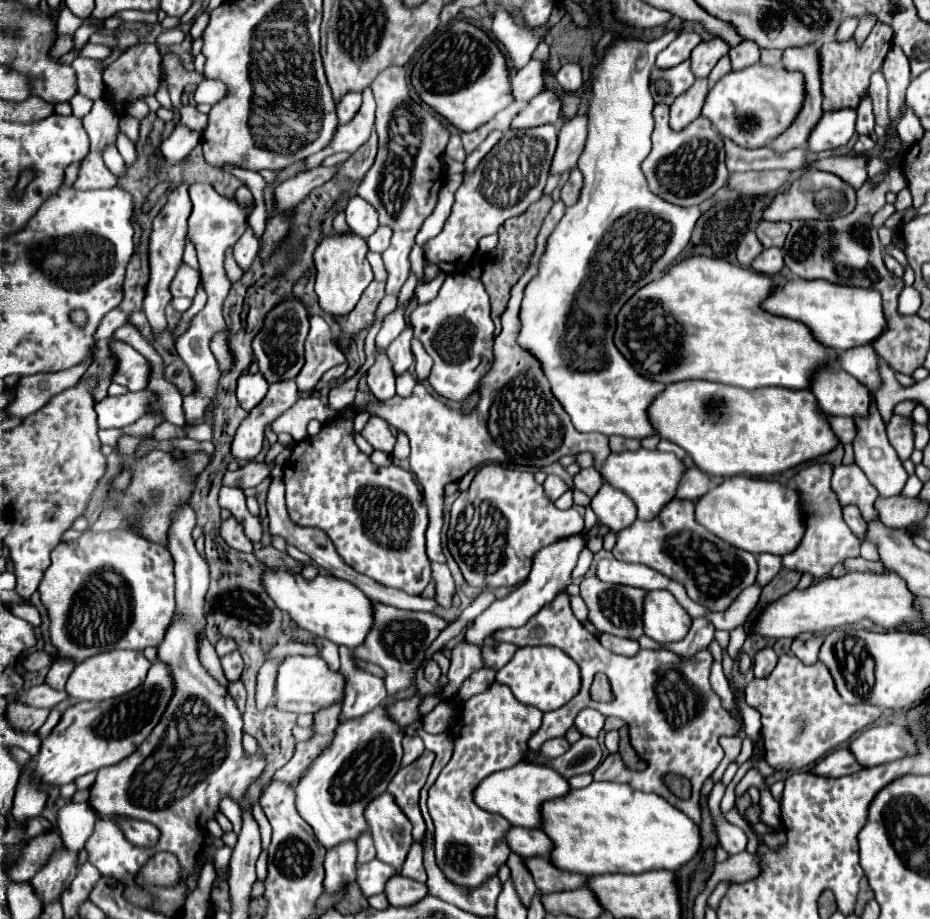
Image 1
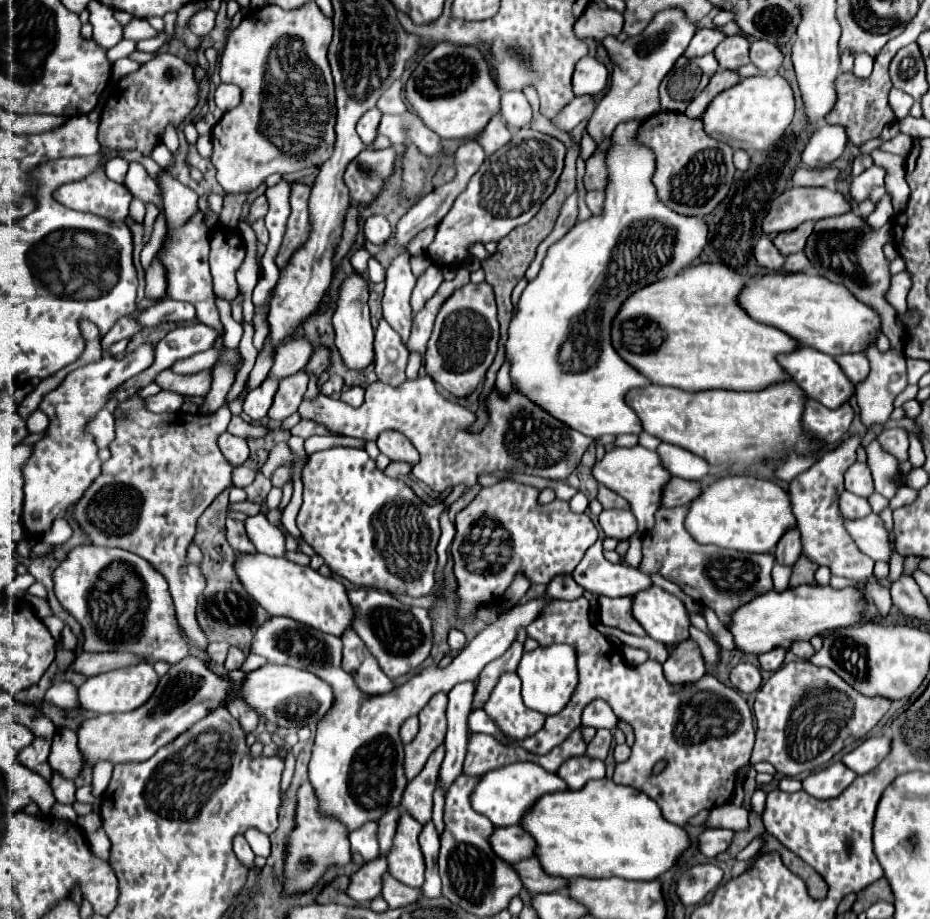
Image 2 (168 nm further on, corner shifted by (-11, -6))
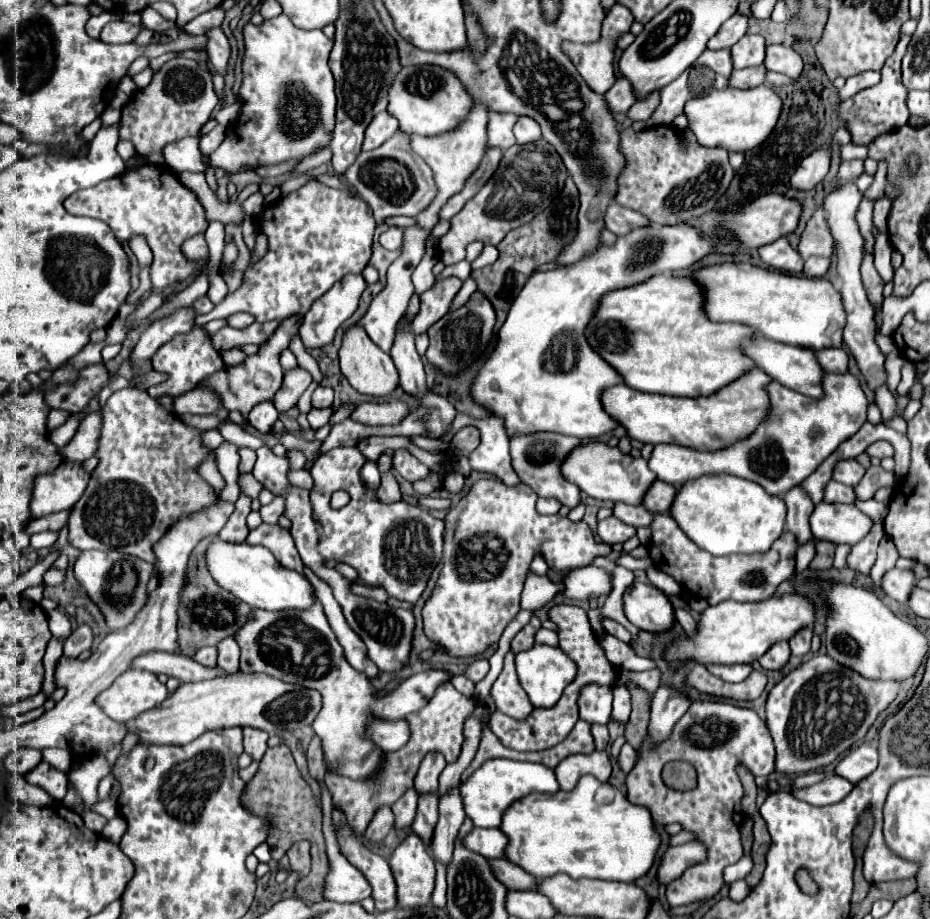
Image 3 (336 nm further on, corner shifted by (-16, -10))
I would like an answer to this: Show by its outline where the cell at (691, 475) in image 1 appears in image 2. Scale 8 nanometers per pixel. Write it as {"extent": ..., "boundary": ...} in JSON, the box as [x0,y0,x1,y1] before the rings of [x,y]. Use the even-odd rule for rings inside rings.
{"extent":[663,478,703,508],"boundary":[[[673,478],[671,484],[663,490],[663,506],[675,508],[675,506],[691,504],[695,498],[701,496],[701,492],[703,492],[703,484],[701,482]]]}

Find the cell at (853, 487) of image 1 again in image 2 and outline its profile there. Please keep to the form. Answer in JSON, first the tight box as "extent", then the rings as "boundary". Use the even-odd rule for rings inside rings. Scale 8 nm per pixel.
{"extent":[845,462,875,498],"boundary":[[[855,462],[847,472],[845,472],[845,490],[869,498],[875,488],[873,488],[873,478],[871,478],[871,470],[867,464]]]}

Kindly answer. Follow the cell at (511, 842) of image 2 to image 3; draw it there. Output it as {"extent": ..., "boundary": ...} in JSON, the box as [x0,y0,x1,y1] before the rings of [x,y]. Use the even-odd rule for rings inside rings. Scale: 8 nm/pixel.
{"extent":[462,828,506,858],"boundary":[[[472,828],[462,838],[464,848],[484,856],[484,858],[504,858],[506,848],[506,836],[498,828]]]}

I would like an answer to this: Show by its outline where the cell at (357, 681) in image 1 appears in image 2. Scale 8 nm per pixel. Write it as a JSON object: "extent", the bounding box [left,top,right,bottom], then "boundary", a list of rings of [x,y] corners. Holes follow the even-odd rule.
{"extent":[343,630,393,696],"boundary":[[[353,630],[343,636],[343,670],[353,676],[357,688],[367,696],[381,696],[393,690],[391,678],[379,668]]]}

